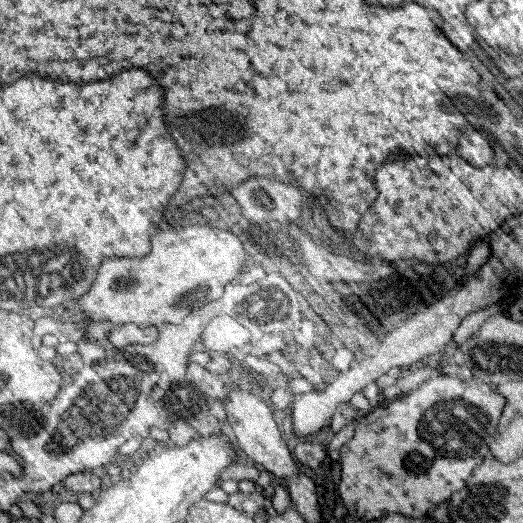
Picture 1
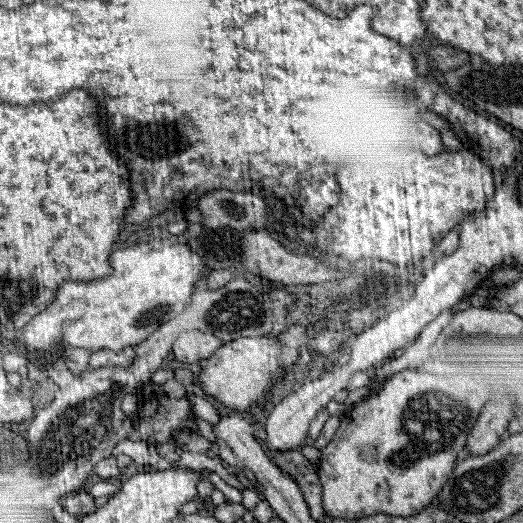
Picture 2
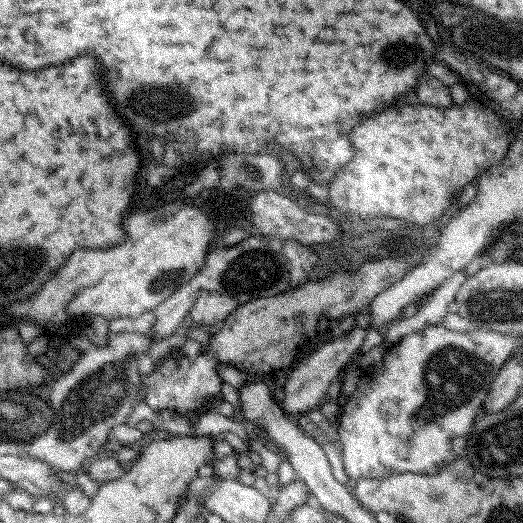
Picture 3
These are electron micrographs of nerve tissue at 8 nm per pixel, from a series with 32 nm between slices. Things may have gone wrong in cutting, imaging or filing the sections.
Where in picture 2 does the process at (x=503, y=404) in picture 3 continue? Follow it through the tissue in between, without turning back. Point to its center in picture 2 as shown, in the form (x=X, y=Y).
(x=486, y=436)

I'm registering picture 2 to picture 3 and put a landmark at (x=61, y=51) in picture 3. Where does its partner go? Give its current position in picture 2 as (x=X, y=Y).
(x=50, y=86)

